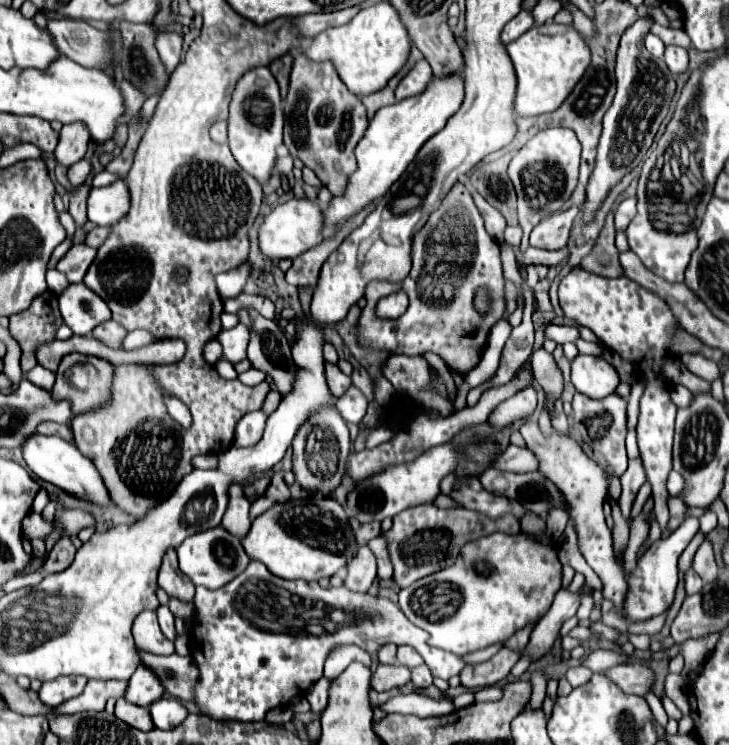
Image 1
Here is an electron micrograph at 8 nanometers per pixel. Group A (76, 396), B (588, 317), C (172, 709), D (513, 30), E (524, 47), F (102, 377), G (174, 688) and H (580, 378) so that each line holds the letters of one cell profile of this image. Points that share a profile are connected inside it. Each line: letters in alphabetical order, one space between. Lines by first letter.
A F
B
C
D
E
G
H

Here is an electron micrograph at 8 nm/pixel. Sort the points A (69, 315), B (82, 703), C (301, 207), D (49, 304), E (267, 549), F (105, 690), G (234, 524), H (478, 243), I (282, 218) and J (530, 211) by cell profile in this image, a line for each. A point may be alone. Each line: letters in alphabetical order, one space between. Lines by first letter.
A
B F
C I
D
E
G
H
J

